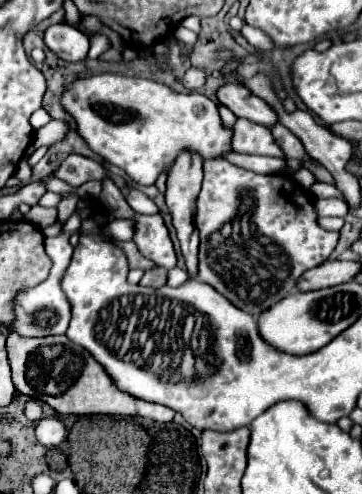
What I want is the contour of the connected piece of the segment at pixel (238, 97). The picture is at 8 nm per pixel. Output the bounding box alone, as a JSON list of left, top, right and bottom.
[217,82,277,126]

